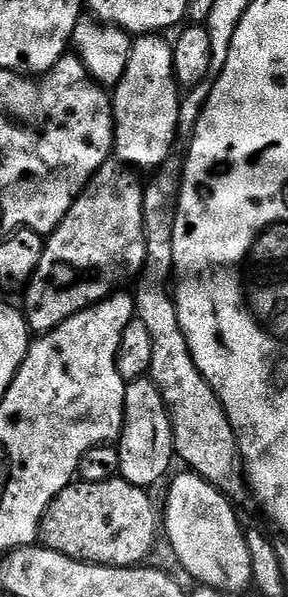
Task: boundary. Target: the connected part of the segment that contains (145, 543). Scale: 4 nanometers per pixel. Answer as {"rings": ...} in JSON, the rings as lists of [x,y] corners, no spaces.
{"rings":[[[116,477],[100,483],[72,482],[51,503],[43,519],[41,539],[46,546],[57,553],[68,555],[71,559],[80,559],[85,563],[99,563],[113,567],[137,567],[151,555],[159,535],[161,539],[161,511],[155,508],[148,492],[142,487],[134,487],[122,477]]]}

